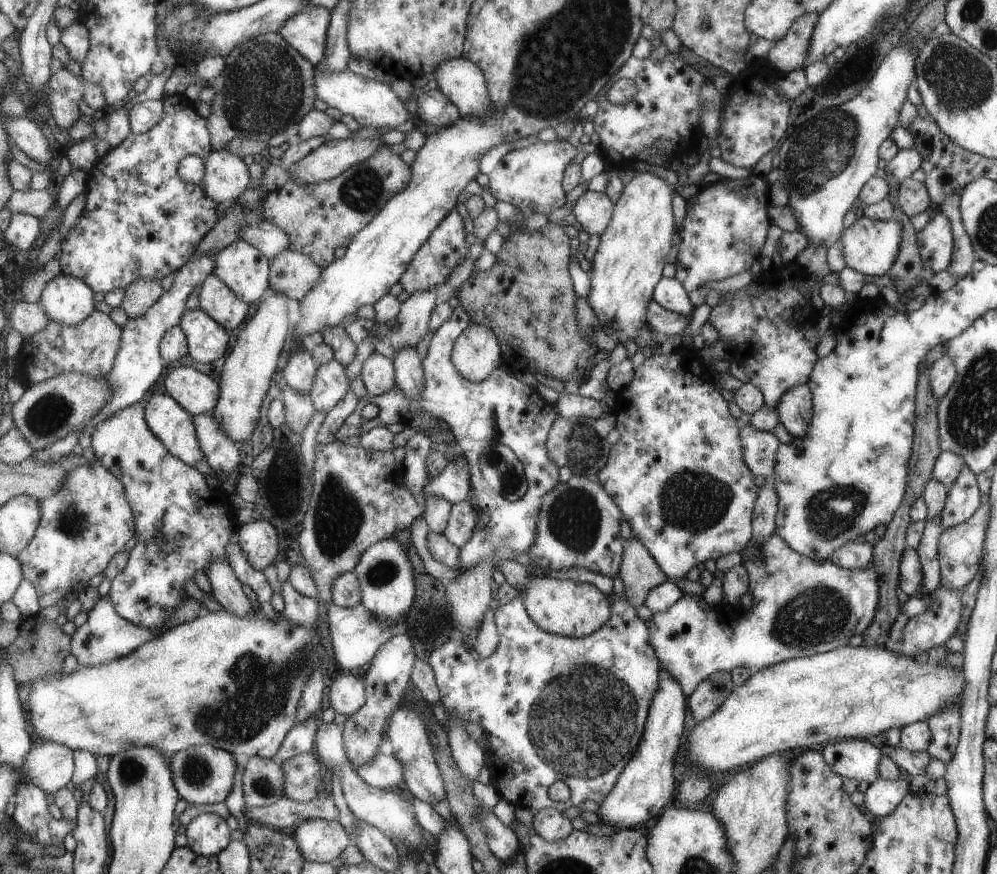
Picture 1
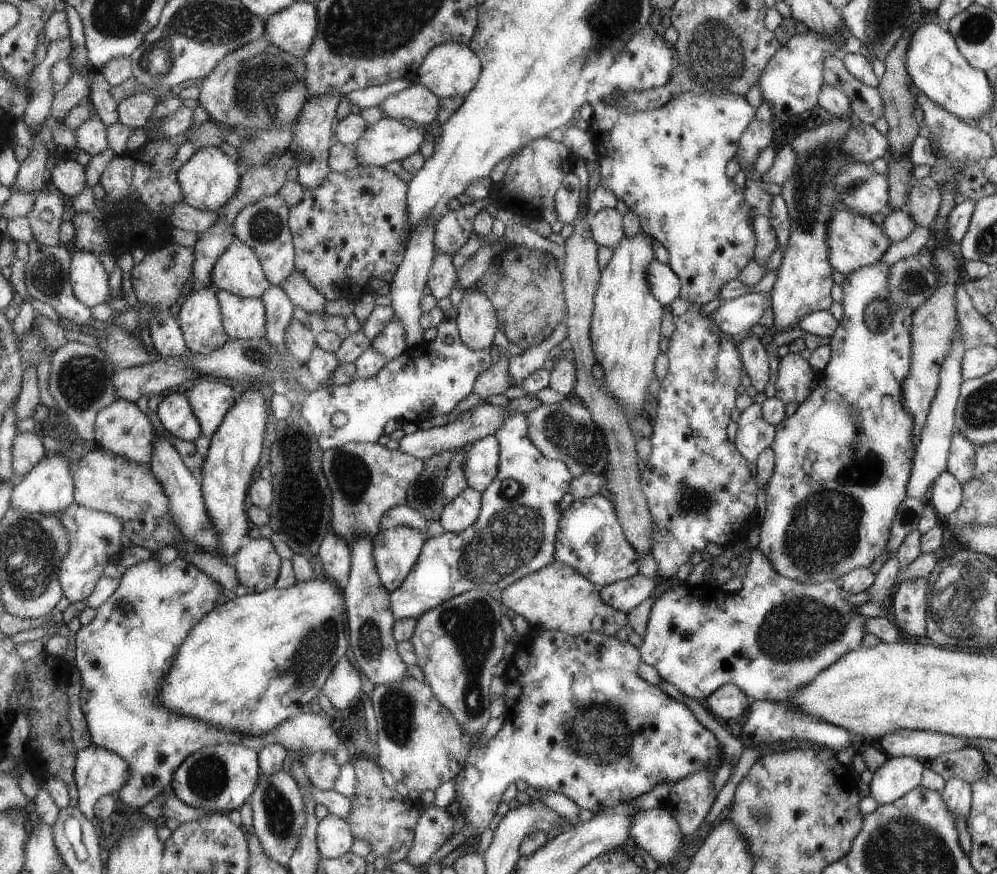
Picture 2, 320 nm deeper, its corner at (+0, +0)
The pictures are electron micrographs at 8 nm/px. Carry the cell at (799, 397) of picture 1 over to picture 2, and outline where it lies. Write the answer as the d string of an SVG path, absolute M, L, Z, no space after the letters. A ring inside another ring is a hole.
M787 353L779 358L775 394L773 395L785 406L794 402L799 406L810 394L809 382L813 378L809 364L797 354Z

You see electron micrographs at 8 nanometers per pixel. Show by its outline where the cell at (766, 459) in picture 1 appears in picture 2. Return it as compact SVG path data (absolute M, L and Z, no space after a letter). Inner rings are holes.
M751 404L741 412L737 420L735 443L737 451L753 463L759 454L769 448L774 440L775 428L764 422L761 416L761 406Z

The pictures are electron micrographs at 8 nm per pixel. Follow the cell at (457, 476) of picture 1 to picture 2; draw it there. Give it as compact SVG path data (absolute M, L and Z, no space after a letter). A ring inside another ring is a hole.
M490 435L471 445L465 460L465 476L469 487L485 492L492 486L500 466L501 446L496 435Z

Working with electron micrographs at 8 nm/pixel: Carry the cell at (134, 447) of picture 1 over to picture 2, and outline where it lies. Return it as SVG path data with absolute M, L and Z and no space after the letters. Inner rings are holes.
M117 399L112 405L101 410L96 418L96 440L102 448L140 463L149 463L155 450L157 436L149 416L135 402Z

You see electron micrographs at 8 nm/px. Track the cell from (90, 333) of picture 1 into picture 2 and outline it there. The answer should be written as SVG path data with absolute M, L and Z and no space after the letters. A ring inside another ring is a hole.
M35 240L29 244L29 258L26 264L25 284L28 295L34 299L49 304L55 312L65 318L85 316L85 324L93 318L91 307L78 300L70 281L70 268L72 263L71 252L63 247L48 247Z

